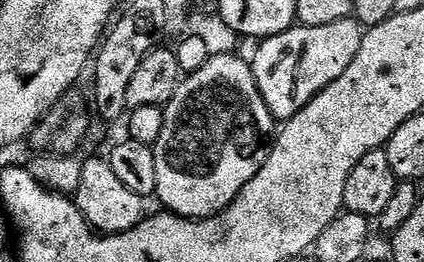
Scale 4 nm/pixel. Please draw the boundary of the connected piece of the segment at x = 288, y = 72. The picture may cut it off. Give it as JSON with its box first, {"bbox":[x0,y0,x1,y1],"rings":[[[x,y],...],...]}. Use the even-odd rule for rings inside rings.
{"bbox":[252,18,363,121],"rings":[[[351,18],[328,22],[328,26],[295,26],[279,36],[265,37],[252,55],[252,67],[256,86],[275,121],[291,120],[316,94],[336,82],[336,78],[352,66],[352,58],[360,54],[363,35],[362,25]]]}

